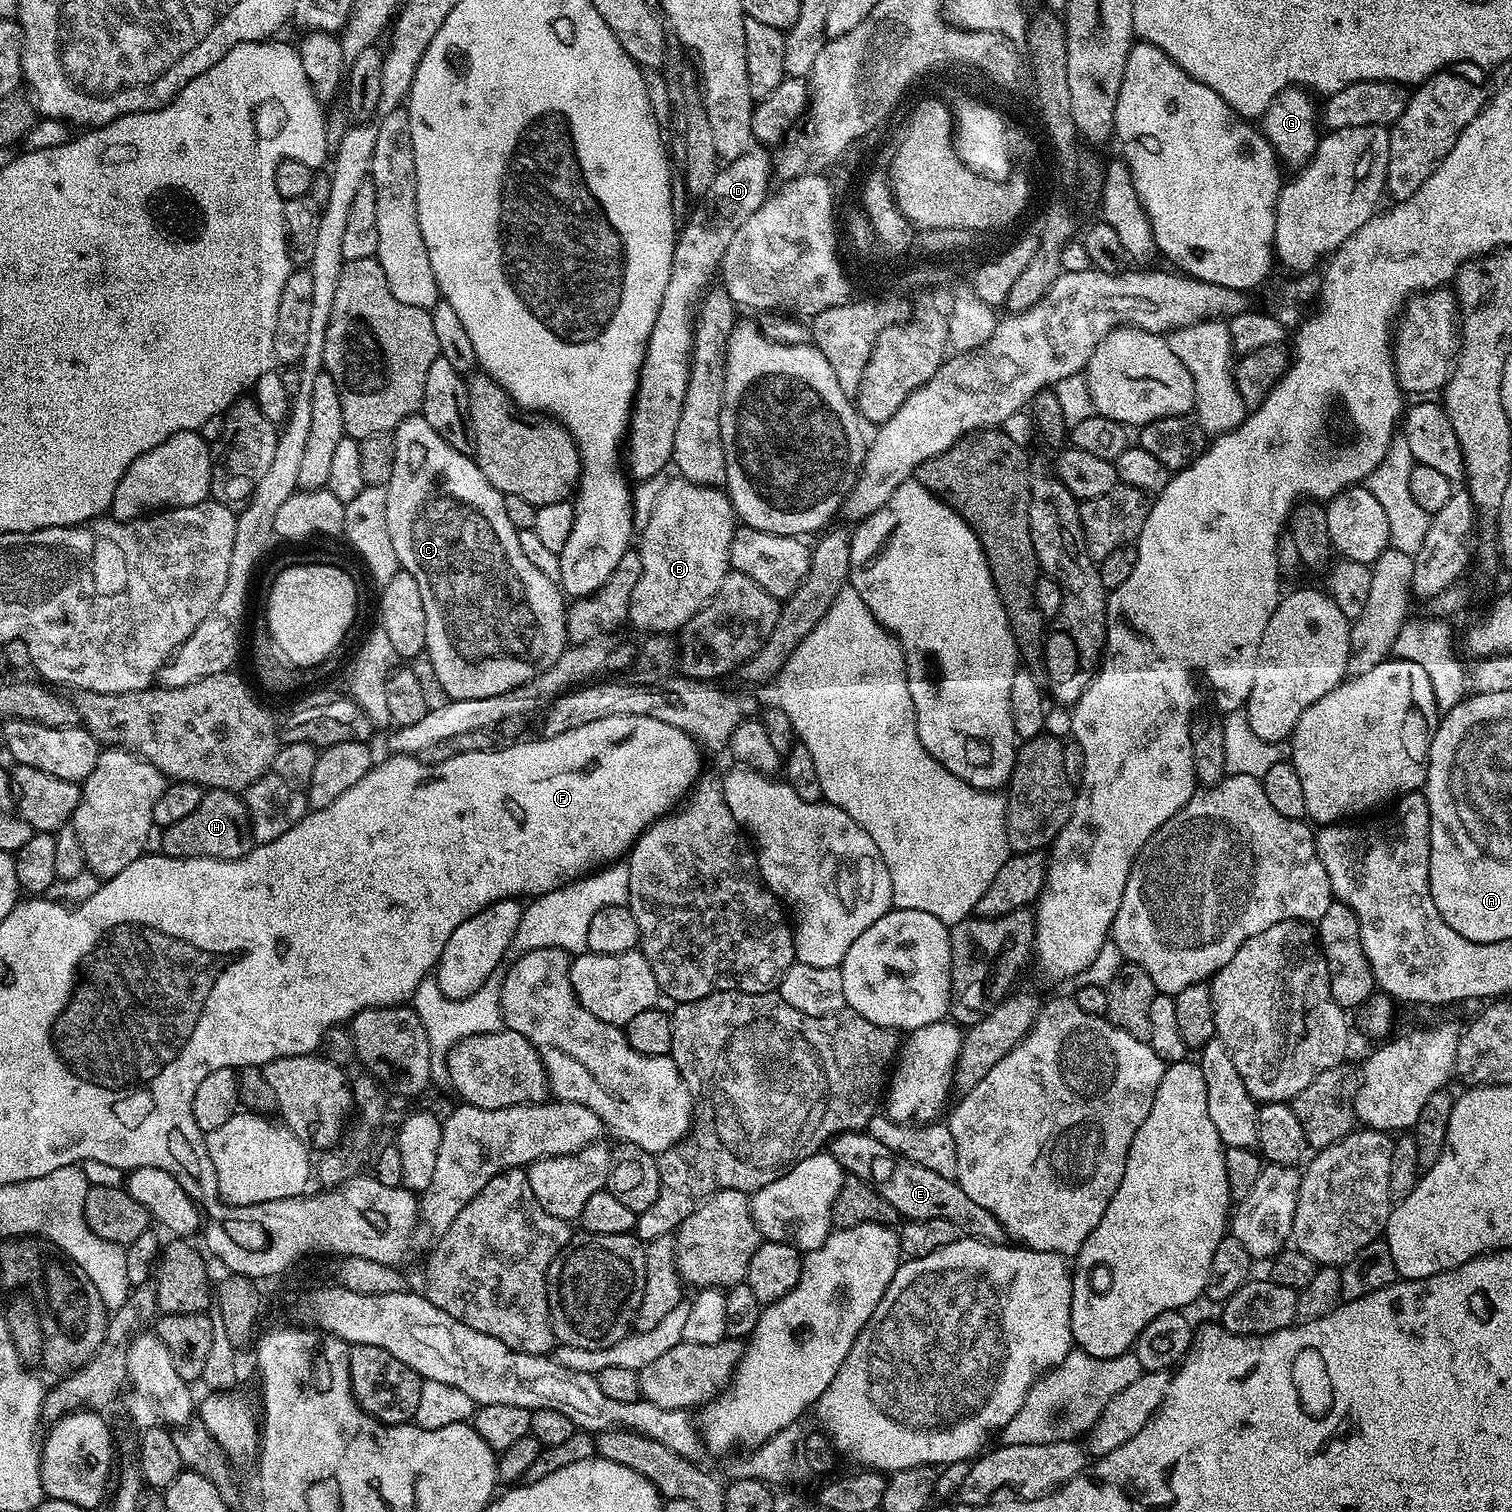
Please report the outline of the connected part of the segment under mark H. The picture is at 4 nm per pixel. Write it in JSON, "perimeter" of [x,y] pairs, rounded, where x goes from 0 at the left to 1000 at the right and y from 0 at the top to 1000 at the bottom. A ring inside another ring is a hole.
{"perimeter":[[[146,521],[136,523],[134,530],[131,530],[124,540],[115,544],[115,546],[108,548],[106,564],[123,567],[142,567],[142,569],[157,569],[168,560],[167,547],[164,545],[164,534],[157,524]]]}

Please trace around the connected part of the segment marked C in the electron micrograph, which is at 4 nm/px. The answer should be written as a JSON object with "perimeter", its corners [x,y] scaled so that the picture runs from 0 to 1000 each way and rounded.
{"perimeter":[[[279,274],[269,275],[269,276],[262,282],[262,285],[259,286],[259,289],[261,292],[261,313],[258,313],[258,319],[255,321],[255,347],[258,352],[259,360],[261,361],[265,376],[268,378],[274,380],[274,385],[276,385],[276,391],[279,393],[279,403],[282,403],[282,425],[280,425],[282,433],[284,435],[284,438],[287,440],[287,446],[290,446],[290,451],[292,451],[292,454],[295,456],[297,463],[305,463],[306,462],[327,462],[329,459],[335,459],[336,456],[340,456],[343,454],[351,451],[351,450],[353,449],[357,444],[366,441],[369,438],[370,434],[372,433],[373,429],[376,428],[377,426],[376,422],[376,411],[374,409],[374,394],[368,384],[361,382],[361,380],[358,380],[358,377],[355,377],[355,376],[351,373],[351,369],[348,369],[348,366],[345,366],[345,358],[343,358],[343,351],[339,347],[337,343],[335,343],[333,326],[331,325],[327,321],[324,321],[324,319],[321,319],[321,313],[319,313],[319,311],[315,308],[314,304],[313,304],[310,300],[300,298],[300,295],[298,295],[298,292],[295,292],[292,290],[292,287],[290,287],[290,284],[287,284],[287,282],[284,282],[284,279],[282,279],[282,276]]]}

